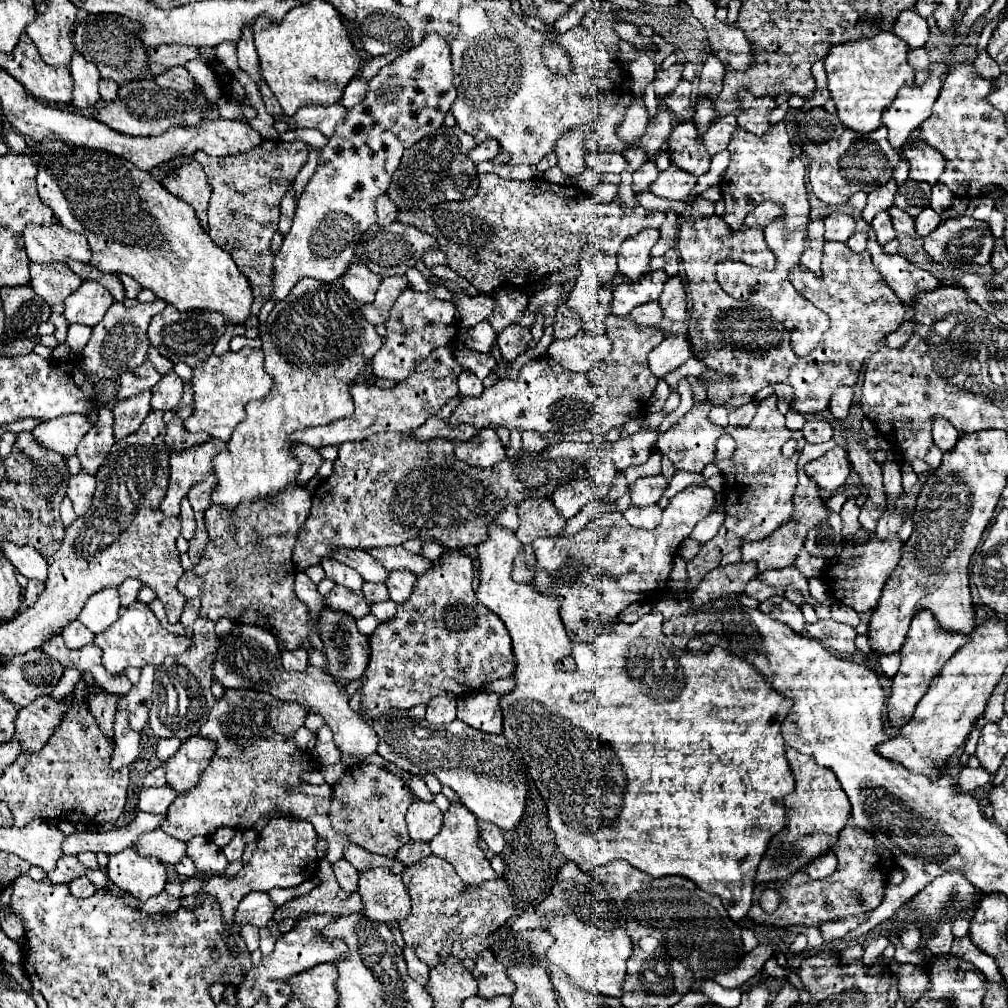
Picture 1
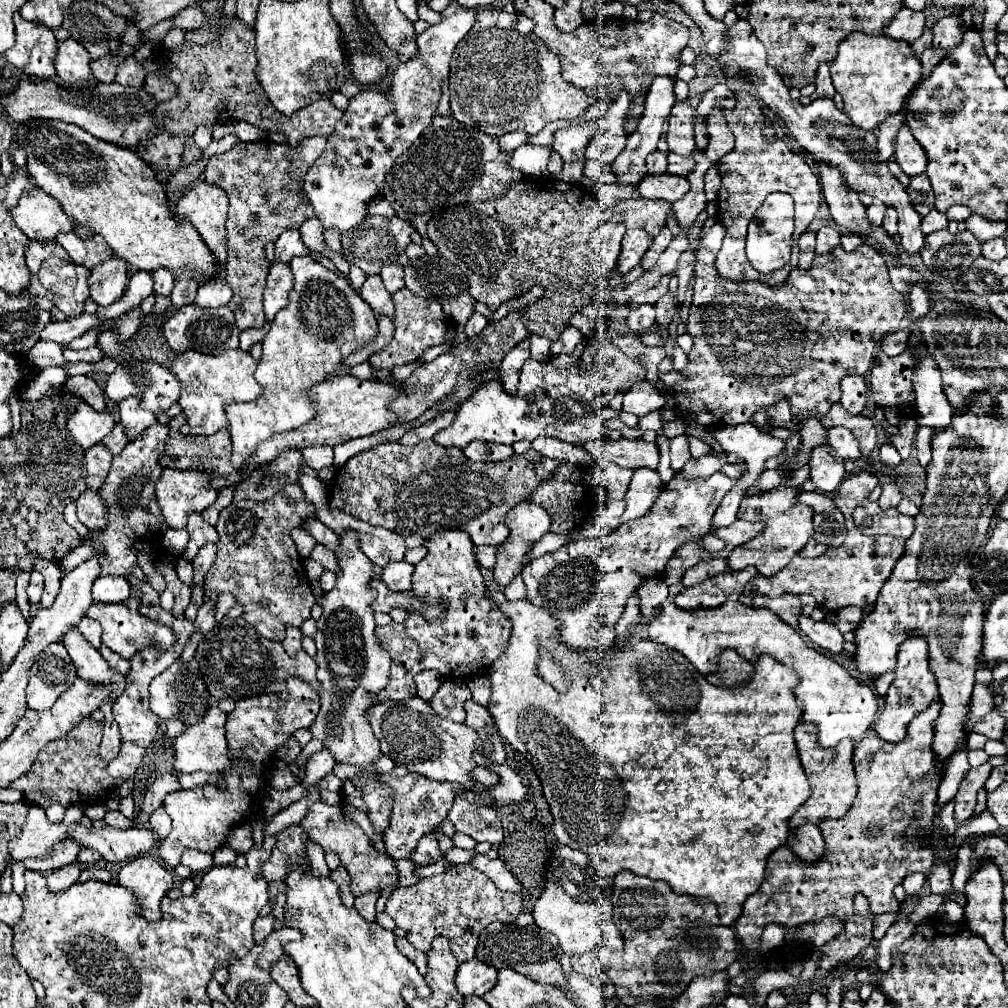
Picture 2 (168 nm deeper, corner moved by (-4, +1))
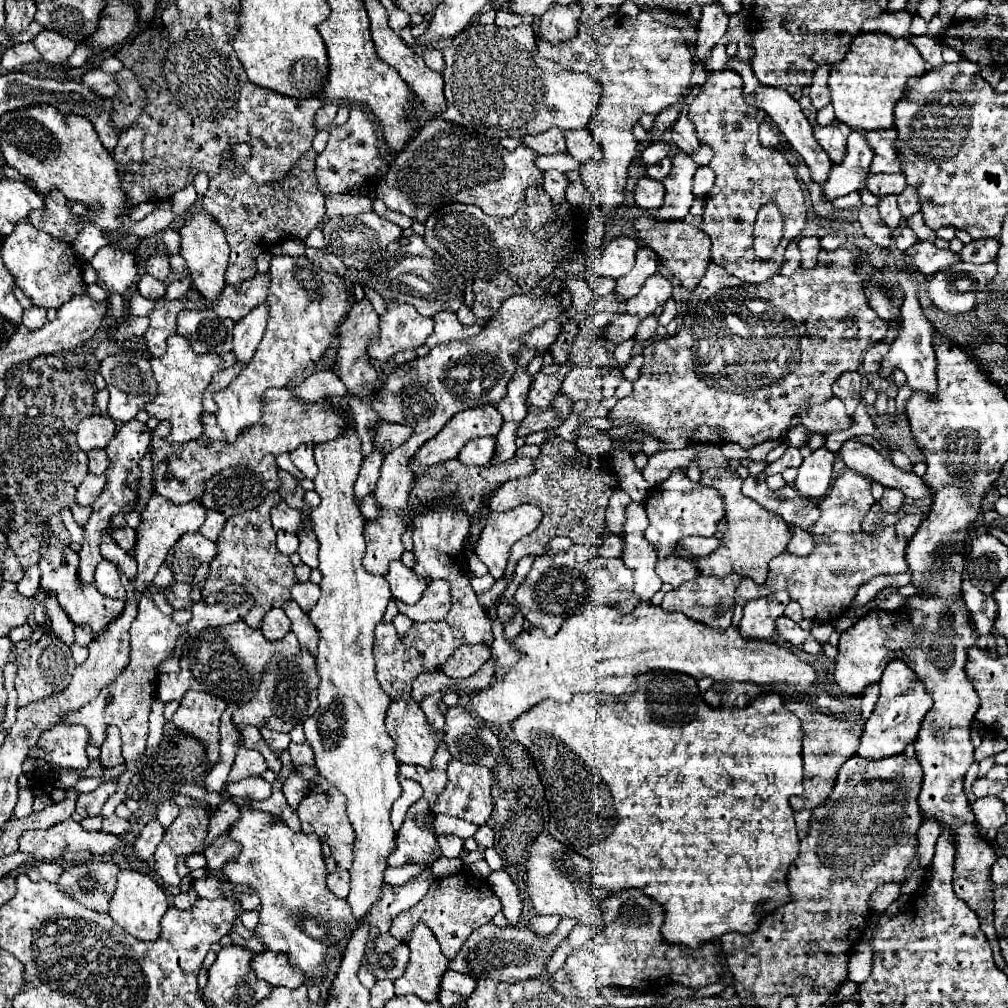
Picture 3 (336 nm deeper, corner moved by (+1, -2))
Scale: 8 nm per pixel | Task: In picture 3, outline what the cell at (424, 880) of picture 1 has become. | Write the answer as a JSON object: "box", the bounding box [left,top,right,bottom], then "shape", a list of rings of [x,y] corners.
{"box":[390,872,500,960],"shape":[[[458,872],[446,878],[438,878],[430,884],[428,894],[410,910],[400,912],[390,928],[390,934],[402,942],[410,940],[412,928],[418,922],[424,922],[436,936],[438,944],[442,946],[442,952],[448,960],[452,960],[458,950],[462,948],[462,944],[468,940],[470,932],[474,932],[476,928],[480,928],[482,924],[488,924],[492,920],[492,916],[500,910],[500,900],[498,896],[490,890],[490,886],[486,884],[486,880],[478,880],[476,876],[468,874],[468,872]]]}

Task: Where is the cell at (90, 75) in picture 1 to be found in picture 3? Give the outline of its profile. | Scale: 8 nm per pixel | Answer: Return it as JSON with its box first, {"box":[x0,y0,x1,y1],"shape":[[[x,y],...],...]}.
{"box":[32,30,76,64],"shape":[[[50,30],[38,32],[32,42],[38,48],[38,52],[44,56],[44,62],[48,64],[58,64],[66,60],[76,48],[76,42],[72,42],[70,38],[58,36],[56,32],[50,32]]]}

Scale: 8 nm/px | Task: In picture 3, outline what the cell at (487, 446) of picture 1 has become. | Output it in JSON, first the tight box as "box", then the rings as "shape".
{"box":[458,436,496,466],"shape":[[[484,436],[484,438],[474,438],[468,440],[466,446],[462,448],[458,460],[462,460],[464,464],[470,466],[486,466],[496,450],[496,440],[494,436]]]}

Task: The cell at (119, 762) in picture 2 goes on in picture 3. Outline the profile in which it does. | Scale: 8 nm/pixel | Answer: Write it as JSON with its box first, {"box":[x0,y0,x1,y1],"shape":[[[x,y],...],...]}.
{"box":[76,782,116,818],"shape":[[[106,782],[102,784],[98,790],[94,792],[88,792],[88,794],[82,794],[78,798],[78,804],[76,804],[76,812],[82,816],[82,818],[88,818],[88,816],[100,816],[102,812],[102,806],[104,802],[116,792],[116,782]]]}

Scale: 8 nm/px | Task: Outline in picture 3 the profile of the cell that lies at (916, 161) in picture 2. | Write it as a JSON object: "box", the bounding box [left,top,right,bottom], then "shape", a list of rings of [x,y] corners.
{"box":[864,130,902,174],"shape":[[[872,130],[872,132],[864,132],[866,142],[870,144],[870,148],[874,150],[874,158],[870,164],[870,172],[872,174],[894,174],[894,172],[902,172],[898,156],[896,156],[896,130]]]}

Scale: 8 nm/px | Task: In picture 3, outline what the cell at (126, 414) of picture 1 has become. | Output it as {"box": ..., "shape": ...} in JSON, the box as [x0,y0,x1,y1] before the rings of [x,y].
{"box":[88,450,108,474],"shape":[[[90,450],[88,452],[88,472],[90,474],[104,474],[108,468],[108,456],[104,450]]]}

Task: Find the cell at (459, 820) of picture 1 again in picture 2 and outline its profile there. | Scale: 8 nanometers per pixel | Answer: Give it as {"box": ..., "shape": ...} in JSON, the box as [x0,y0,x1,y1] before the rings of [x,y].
{"box":[469,853,521,893],"shape":[[[475,853],[469,861],[475,869],[479,869],[481,873],[485,873],[493,883],[495,887],[499,887],[501,891],[511,891],[511,893],[519,893],[521,891],[521,885],[517,883],[517,879],[509,873],[509,869],[505,867],[505,863],[501,859],[489,859],[485,855],[479,855]]]}

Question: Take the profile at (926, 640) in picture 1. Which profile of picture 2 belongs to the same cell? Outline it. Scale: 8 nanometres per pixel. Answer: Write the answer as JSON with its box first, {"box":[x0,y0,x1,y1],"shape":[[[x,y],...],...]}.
{"box":[875,635,939,743],"shape":[[[915,635],[909,637],[901,643],[899,653],[897,653],[897,667],[895,667],[895,681],[891,683],[889,691],[887,691],[887,699],[885,699],[885,707],[881,711],[881,715],[875,721],[875,731],[881,739],[897,743],[905,737],[905,729],[909,725],[909,721],[921,713],[933,699],[939,697],[937,693],[937,681],[935,675],[931,673],[929,667],[929,653],[927,653],[927,639],[923,635]]]}

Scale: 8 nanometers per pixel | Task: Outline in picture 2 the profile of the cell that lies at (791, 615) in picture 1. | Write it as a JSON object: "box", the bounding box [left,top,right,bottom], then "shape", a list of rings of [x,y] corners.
{"box":[753,595,801,629],"shape":[[[783,595],[777,599],[769,599],[769,597],[755,597],[753,599],[755,607],[767,607],[771,609],[775,615],[779,615],[785,623],[789,623],[793,629],[797,629],[797,619],[801,615],[801,603],[797,595]]]}

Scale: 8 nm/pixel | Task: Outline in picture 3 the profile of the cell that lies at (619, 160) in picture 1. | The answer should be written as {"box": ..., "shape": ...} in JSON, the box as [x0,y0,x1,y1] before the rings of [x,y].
{"box":[564,128,600,164],"shape":[[[588,128],[566,130],[564,136],[566,136],[566,152],[574,160],[586,164],[586,162],[590,162],[590,160],[594,160],[594,158],[600,156],[600,148],[598,148],[596,140],[592,140]]]}

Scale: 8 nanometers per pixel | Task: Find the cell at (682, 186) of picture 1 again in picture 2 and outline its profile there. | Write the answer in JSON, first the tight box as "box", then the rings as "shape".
{"box":[639,175,689,203],"shape":[[[655,175],[655,177],[643,177],[639,183],[641,197],[647,199],[665,199],[669,203],[681,199],[689,191],[689,181],[679,175]]]}

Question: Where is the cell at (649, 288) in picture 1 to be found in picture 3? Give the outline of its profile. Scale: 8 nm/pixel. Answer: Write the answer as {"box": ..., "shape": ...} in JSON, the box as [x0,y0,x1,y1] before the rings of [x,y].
{"box":[624,274,672,318],"shape":[[[654,274],[646,280],[640,294],[624,302],[624,312],[636,314],[638,318],[646,318],[656,308],[664,306],[672,298],[672,284],[662,274]]]}

